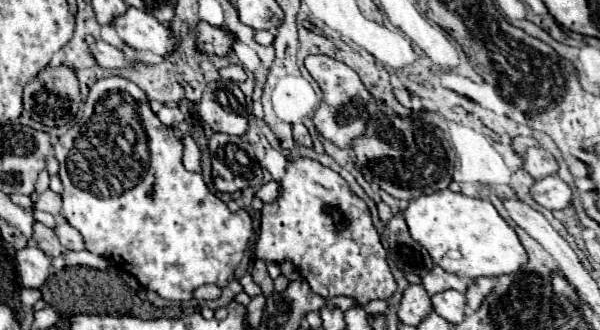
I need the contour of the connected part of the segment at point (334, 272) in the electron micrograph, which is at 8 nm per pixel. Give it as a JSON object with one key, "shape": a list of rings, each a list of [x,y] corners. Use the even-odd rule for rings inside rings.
{"shape":[[[298,157],[288,163],[286,175],[278,179],[278,185],[278,199],[264,205],[262,229],[254,247],[258,259],[278,265],[290,261],[300,271],[300,277],[308,281],[310,289],[324,299],[346,295],[356,299],[358,305],[366,305],[374,299],[388,299],[396,291],[394,277],[386,263],[386,251],[380,243],[376,227],[372,225],[370,211],[366,203],[350,191],[348,183],[336,171],[320,165],[310,157]]]}

